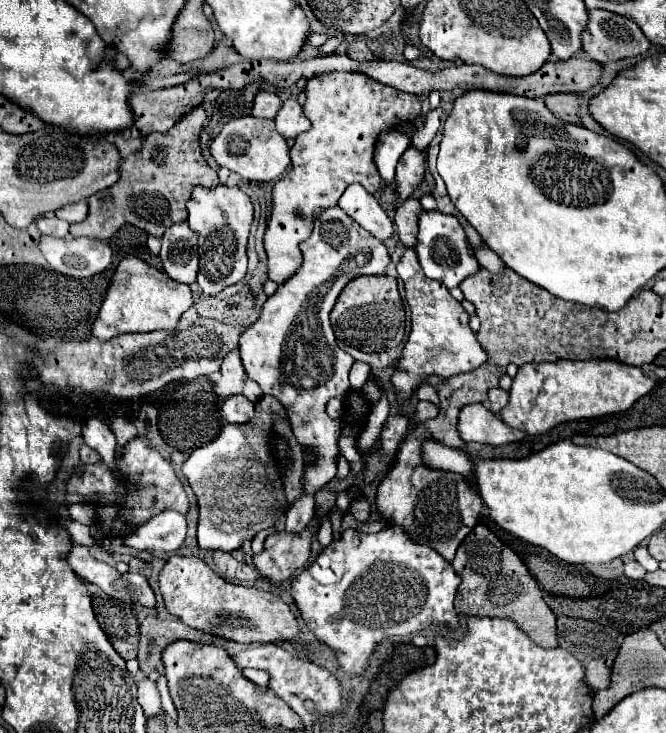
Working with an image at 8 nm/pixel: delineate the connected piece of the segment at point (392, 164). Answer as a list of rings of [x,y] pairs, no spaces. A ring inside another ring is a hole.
[[[390,129],[384,131],[380,135],[380,139],[376,141],[376,151],[374,151],[374,163],[384,179],[384,183],[392,183],[394,181],[394,171],[396,171],[396,163],[400,159],[400,155],[406,151],[410,143],[410,137],[400,133],[398,129]]]

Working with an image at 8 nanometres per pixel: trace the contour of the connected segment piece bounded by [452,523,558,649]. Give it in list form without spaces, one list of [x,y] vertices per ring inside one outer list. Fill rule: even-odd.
[[[478,523],[472,529],[472,533],[458,547],[452,567],[462,577],[456,595],[456,613],[516,619],[518,627],[524,629],[530,639],[536,639],[540,647],[552,649],[558,645],[556,615],[544,603],[538,581],[522,563],[522,559],[508,545],[504,545],[486,525]]]

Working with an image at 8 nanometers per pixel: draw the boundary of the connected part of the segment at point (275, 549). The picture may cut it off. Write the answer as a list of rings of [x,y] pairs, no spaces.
[[[312,519],[300,533],[278,531],[268,535],[264,551],[254,555],[256,569],[262,573],[262,577],[268,577],[272,583],[282,583],[302,569],[310,557],[312,535],[318,527],[318,519]]]

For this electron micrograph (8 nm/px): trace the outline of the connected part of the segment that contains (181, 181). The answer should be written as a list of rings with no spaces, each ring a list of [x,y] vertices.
[[[202,107],[192,109],[166,133],[152,133],[146,137],[144,147],[128,155],[120,165],[120,179],[114,187],[104,189],[88,199],[90,213],[82,223],[70,225],[72,237],[110,239],[110,227],[122,227],[130,223],[144,229],[150,235],[162,237],[172,223],[186,219],[186,201],[192,195],[194,185],[214,189],[218,187],[218,173],[206,163],[200,151],[198,135],[202,131],[206,111]]]

